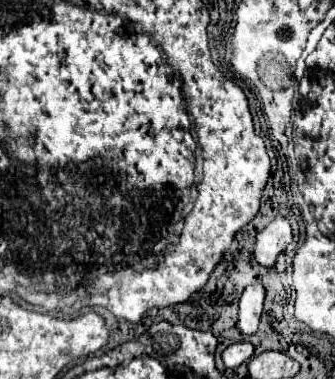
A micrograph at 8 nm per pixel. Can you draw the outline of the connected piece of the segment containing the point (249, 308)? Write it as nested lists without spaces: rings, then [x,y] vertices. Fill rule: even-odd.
[[[260,283],[248,285],[240,297],[240,313],[238,313],[238,329],[244,335],[252,335],[258,331],[260,315],[264,305],[264,287]]]

